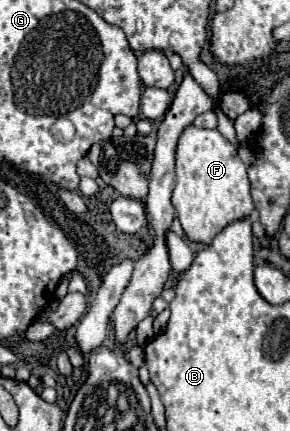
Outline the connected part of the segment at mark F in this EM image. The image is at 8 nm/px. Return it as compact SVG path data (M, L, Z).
M187 126L177 144L177 184L173 206L189 242L209 246L211 240L231 222L249 218L255 210L249 194L247 168L237 148L219 130Z

